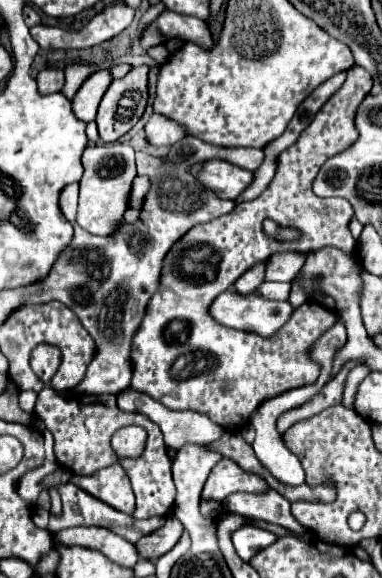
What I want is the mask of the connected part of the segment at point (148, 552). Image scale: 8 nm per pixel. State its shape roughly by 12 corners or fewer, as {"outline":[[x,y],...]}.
{"outline":[[170,515],[164,527],[138,539],[142,559],[160,559],[178,543],[182,523]]}

